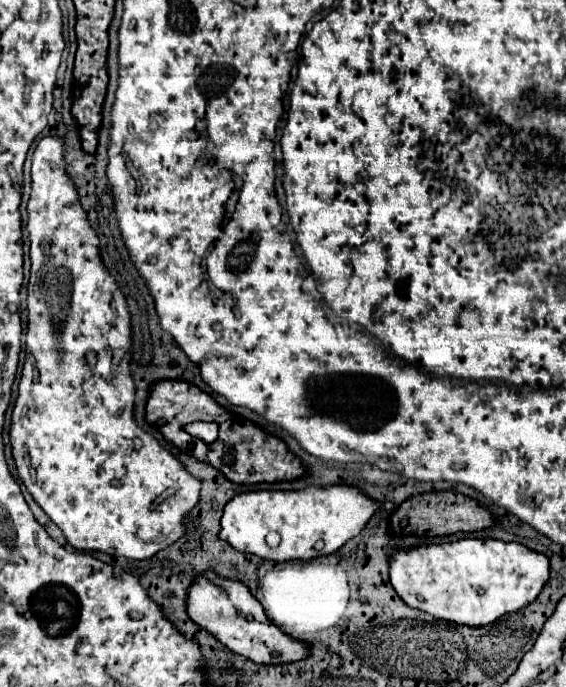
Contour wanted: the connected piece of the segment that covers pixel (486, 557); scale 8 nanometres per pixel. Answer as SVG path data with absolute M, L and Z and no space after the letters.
M463 538L449 544L431 544L411 548L409 552L397 552L391 558L389 574L395 592L403 598L407 606L413 606L435 618L443 618L447 622L457 622L465 626L485 626L495 622L503 614L525 608L541 594L543 586L549 580L549 558L541 552L529 550L519 542L503 542L493 538Z

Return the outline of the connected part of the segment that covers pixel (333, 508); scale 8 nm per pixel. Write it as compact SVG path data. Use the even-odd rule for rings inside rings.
M349 484L307 486L305 490L251 490L237 494L225 506L219 538L239 552L263 556L273 562L311 560L337 552L347 540L361 534L373 514L383 508L385 504ZM271 532L279 534L277 546L269 546L267 542L267 534Z

